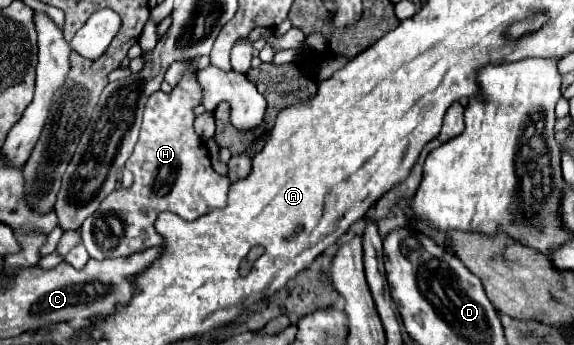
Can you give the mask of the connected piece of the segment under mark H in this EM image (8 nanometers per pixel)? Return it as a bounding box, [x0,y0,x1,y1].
[80,60,230,260]

